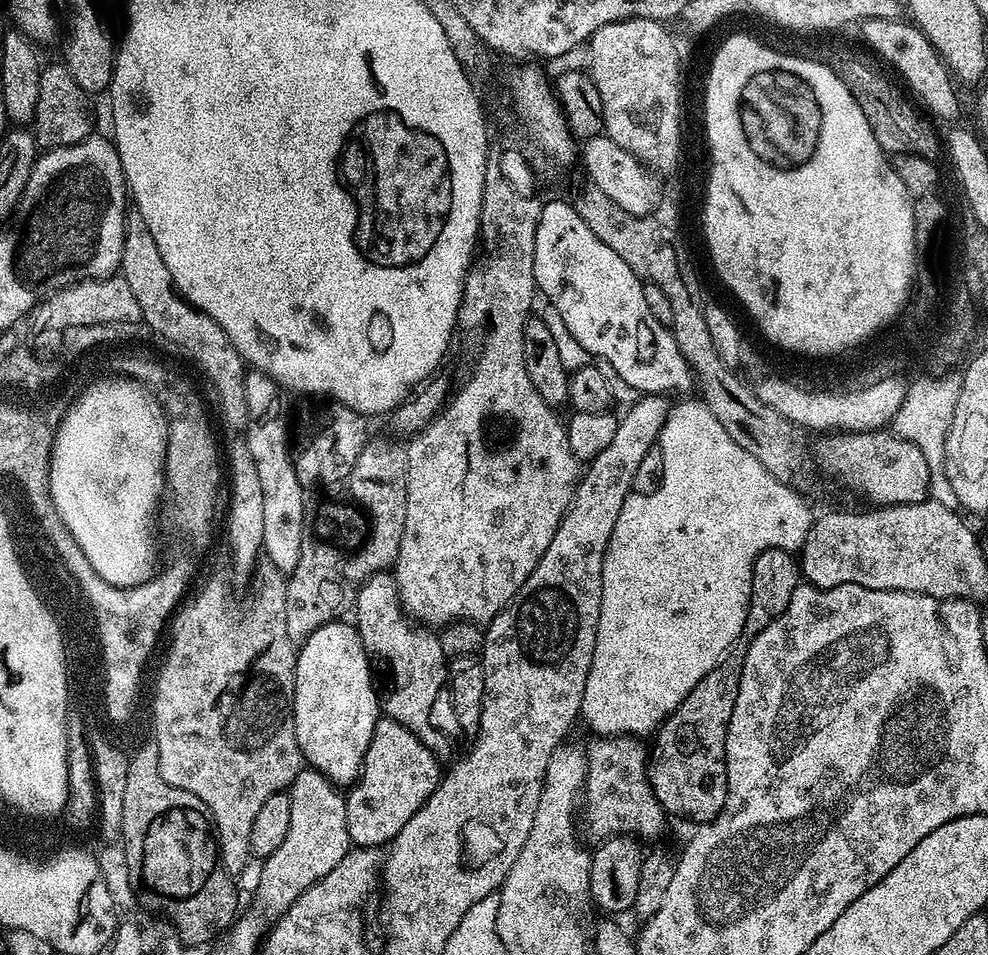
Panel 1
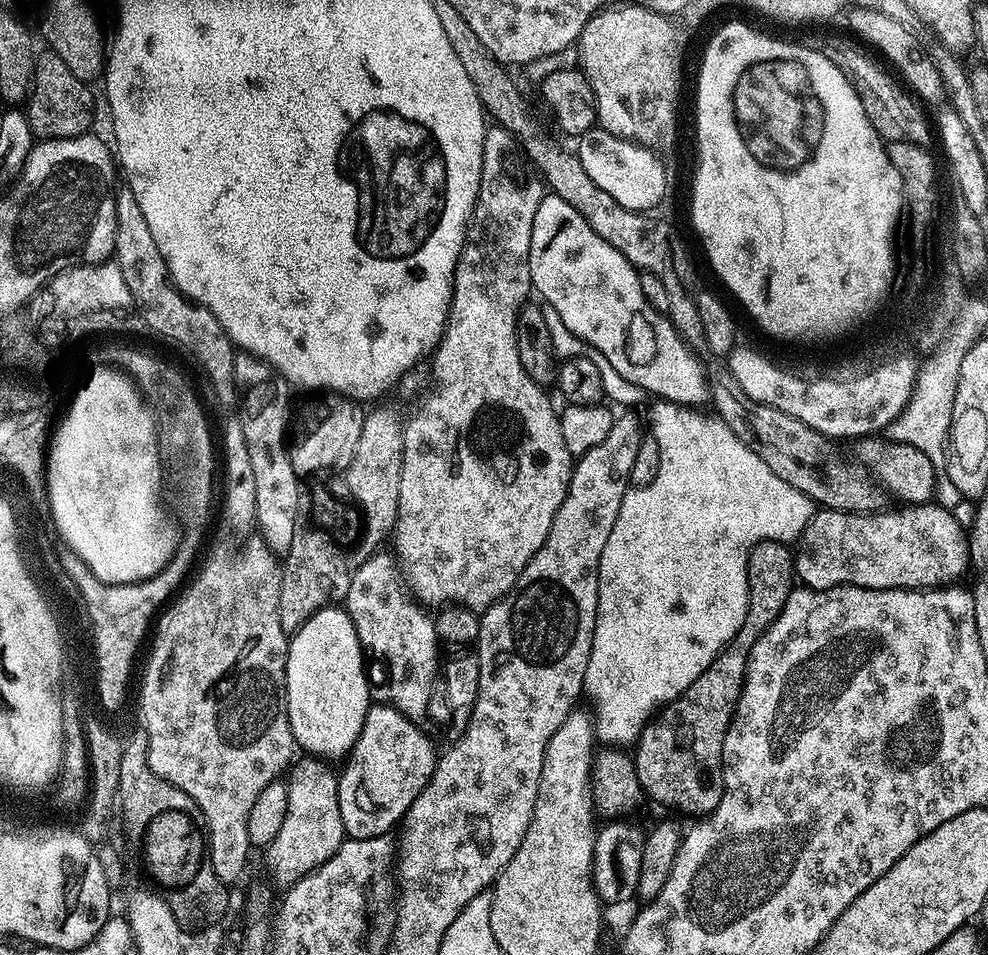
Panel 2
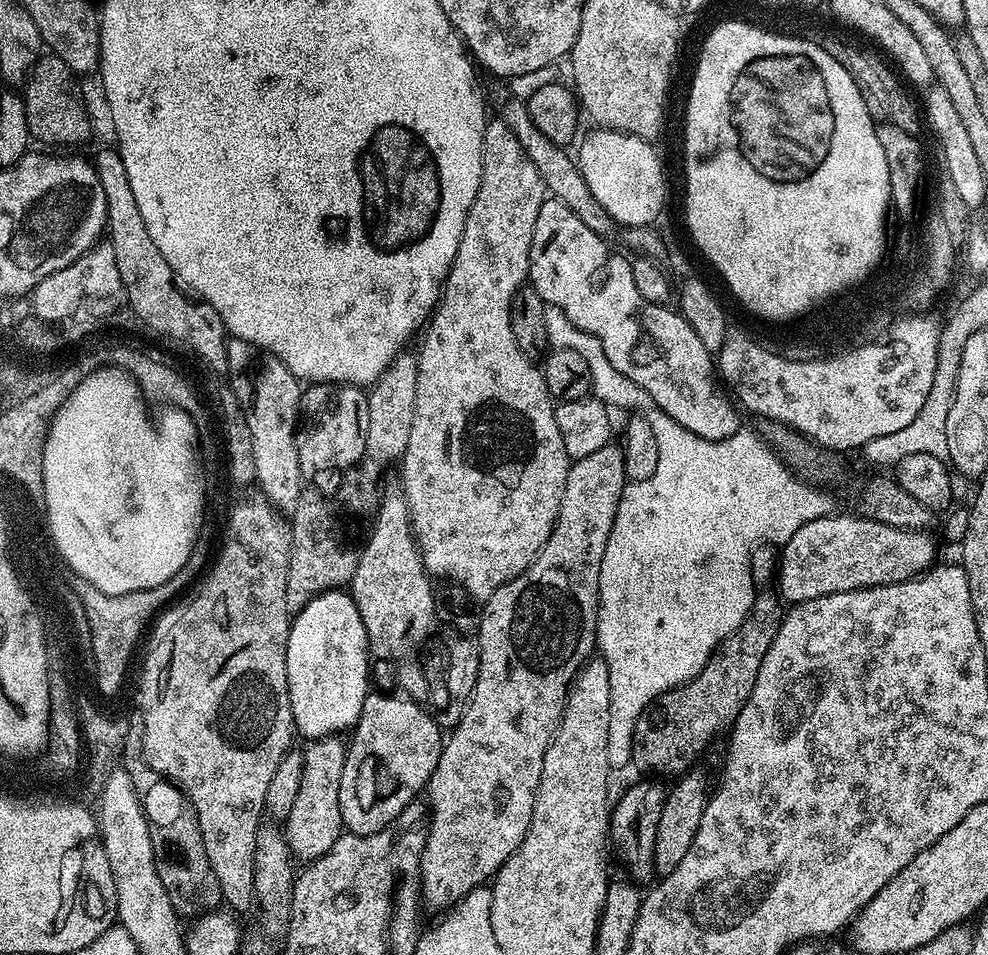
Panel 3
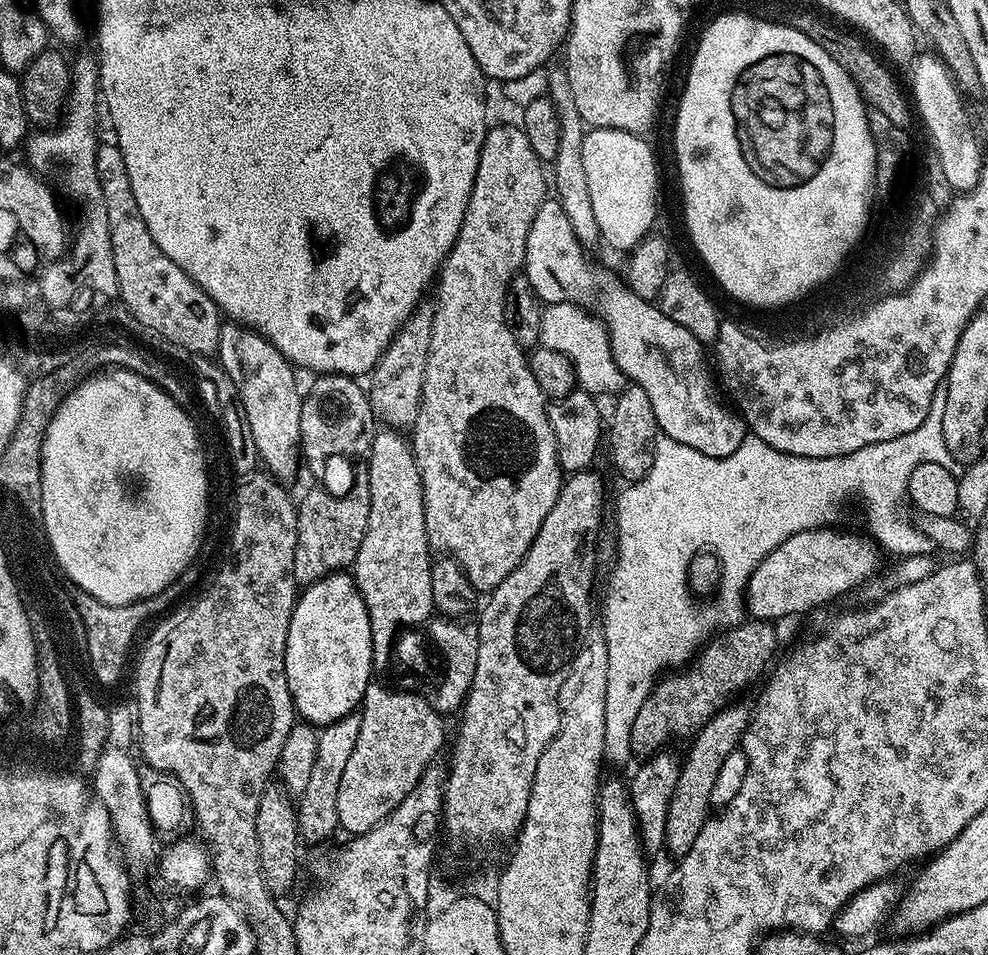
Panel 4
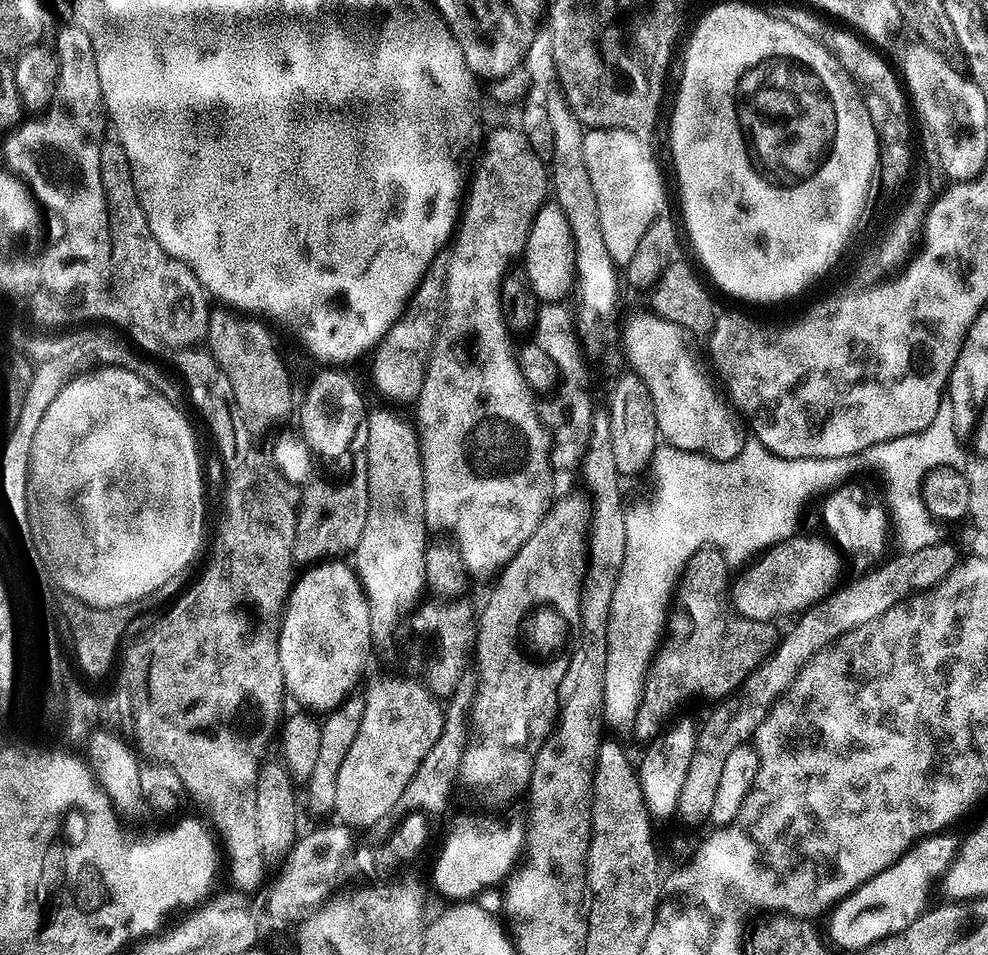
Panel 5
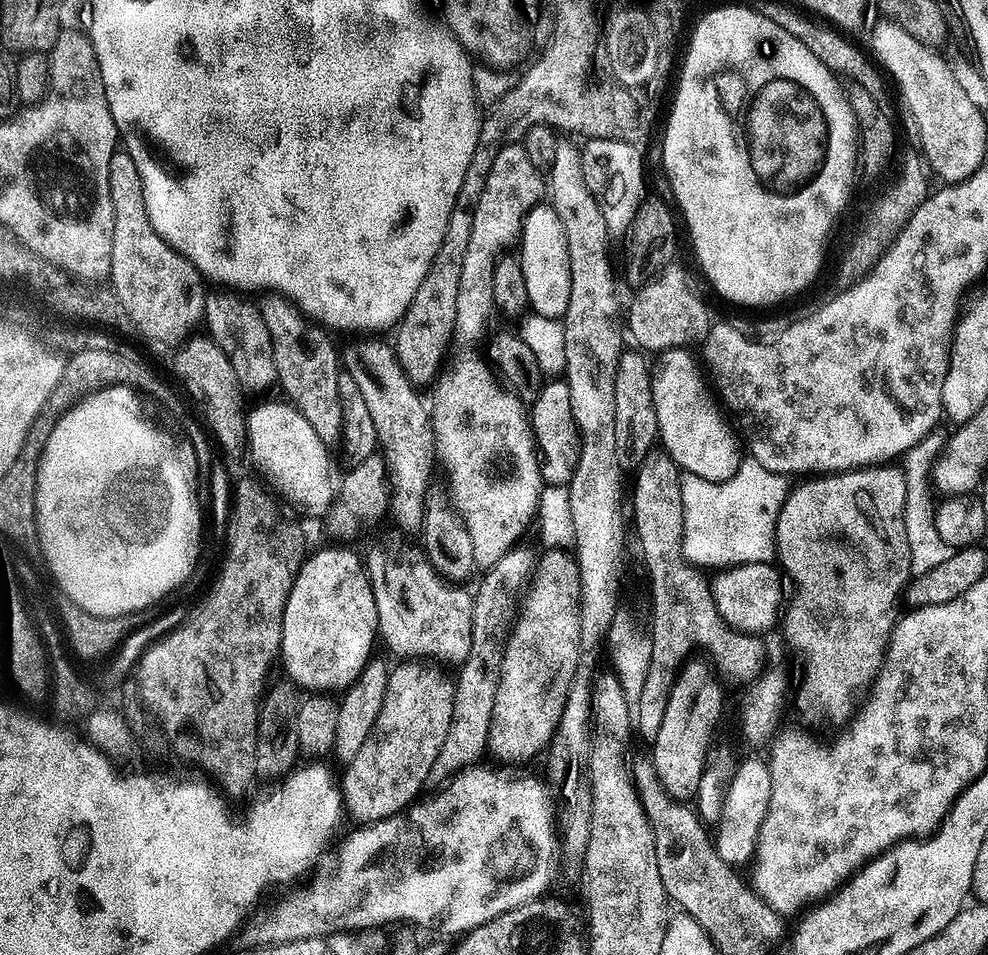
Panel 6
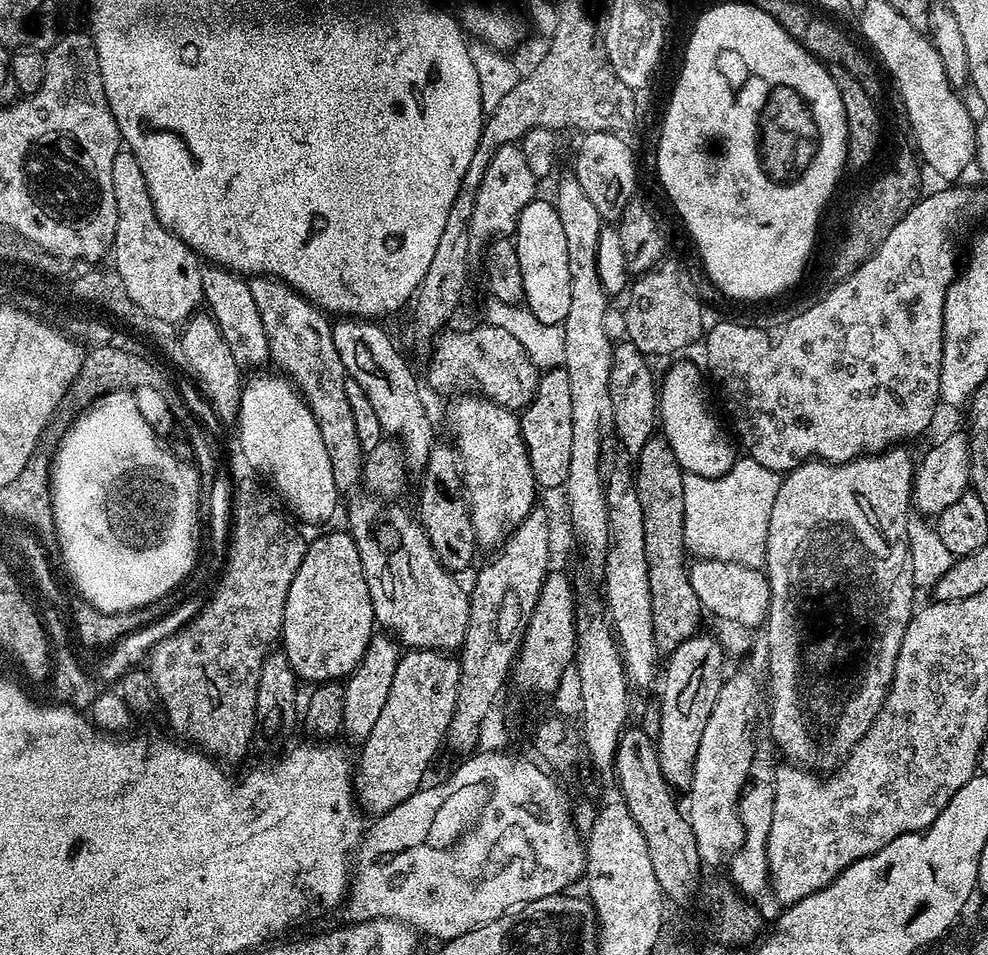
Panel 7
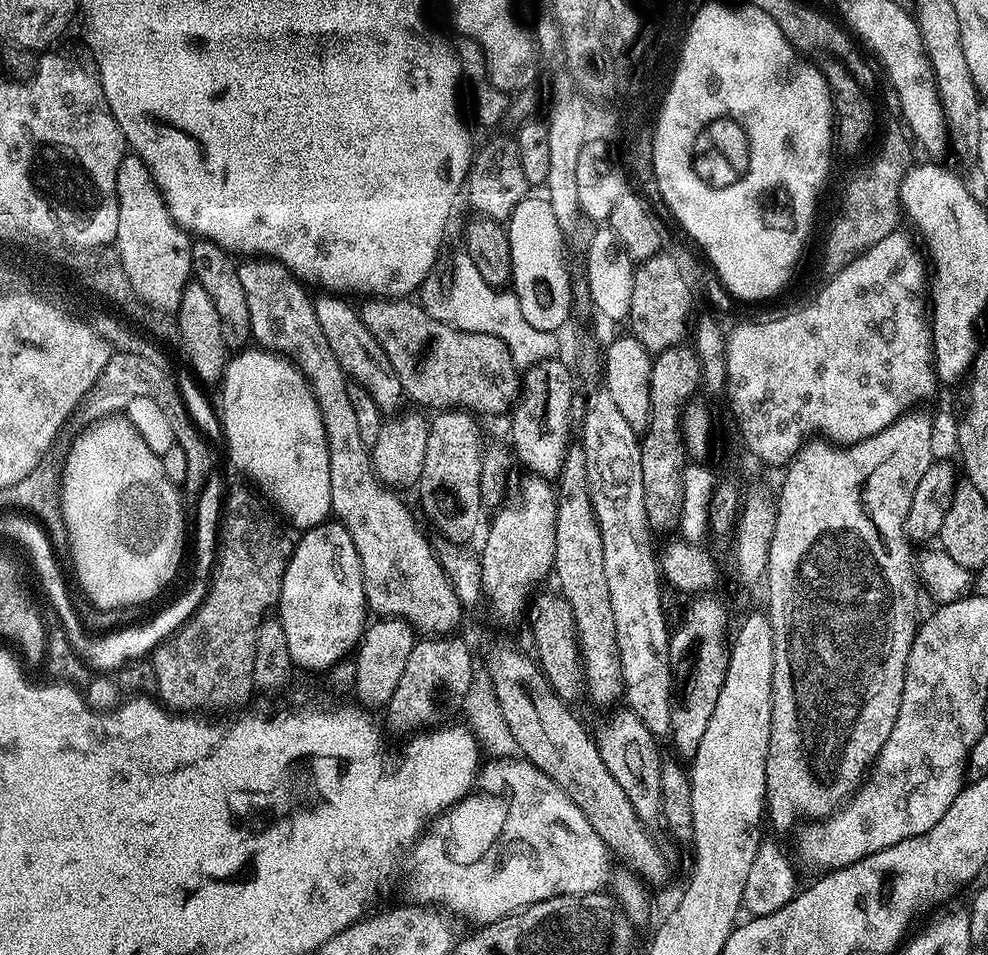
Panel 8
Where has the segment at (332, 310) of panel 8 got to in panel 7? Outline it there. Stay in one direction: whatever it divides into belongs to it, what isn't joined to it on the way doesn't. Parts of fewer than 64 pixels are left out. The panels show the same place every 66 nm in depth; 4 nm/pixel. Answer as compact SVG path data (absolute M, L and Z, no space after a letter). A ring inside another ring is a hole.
M340 318L332 324L334 346L342 362L347 379L362 386L370 406L374 406L374 415L385 437L398 445L404 466L409 473L423 473L434 446L432 440L432 420L428 417L428 408L420 397L420 388L416 385L416 376L412 373L396 344L379 328L379 323L368 318Z

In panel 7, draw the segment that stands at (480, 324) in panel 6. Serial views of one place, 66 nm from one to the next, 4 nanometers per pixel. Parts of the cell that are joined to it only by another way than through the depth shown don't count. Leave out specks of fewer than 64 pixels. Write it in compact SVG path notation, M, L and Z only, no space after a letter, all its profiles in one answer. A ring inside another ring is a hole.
M515 143L503 144L494 158L490 158L490 166L486 166L486 170L480 174L478 194L474 198L474 214L468 227L471 247L480 250L497 238L511 237L522 210L526 210L530 201L537 199L536 184L538 178L530 170L522 150Z

